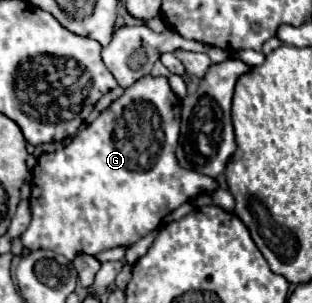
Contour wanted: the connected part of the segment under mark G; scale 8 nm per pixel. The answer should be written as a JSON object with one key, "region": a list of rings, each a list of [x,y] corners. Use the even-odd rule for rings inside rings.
{"region":[[[141,77],[135,85],[127,87],[125,93],[113,101],[91,125],[83,127],[67,147],[53,151],[53,153],[45,153],[39,157],[35,169],[33,169],[33,181],[31,181],[31,225],[27,227],[27,231],[21,235],[23,247],[27,247],[29,251],[35,249],[49,249],[55,251],[59,255],[65,255],[67,259],[75,259],[79,253],[87,253],[87,255],[97,255],[105,249],[113,249],[113,247],[131,247],[133,243],[137,243],[141,237],[145,237],[149,231],[157,229],[163,221],[163,217],[167,217],[171,211],[175,211],[177,207],[181,207],[187,201],[193,201],[197,195],[205,195],[205,193],[213,193],[219,183],[207,175],[199,175],[195,171],[185,171],[177,159],[175,159],[175,147],[177,147],[177,139],[179,139],[179,123],[181,123],[181,99],[171,91],[167,77]]]}

